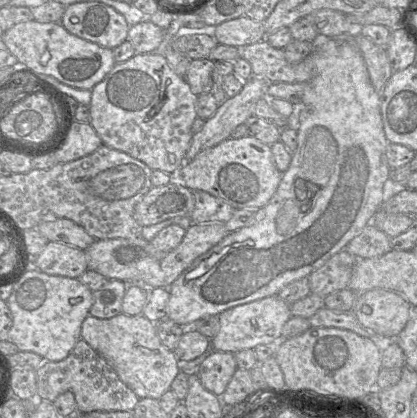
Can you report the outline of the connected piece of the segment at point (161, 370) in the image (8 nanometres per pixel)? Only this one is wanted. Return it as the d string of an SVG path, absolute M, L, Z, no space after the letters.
M120 313L107 319L88 315L81 325L81 338L109 363L120 380L139 399L159 400L170 390L172 382L180 372L180 361L173 351L162 344L155 324L142 314Z

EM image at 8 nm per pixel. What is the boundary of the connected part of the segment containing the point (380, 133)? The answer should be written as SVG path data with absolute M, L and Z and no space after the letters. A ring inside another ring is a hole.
M353 30L352 33L350 33L350 35L347 37L320 39L319 42L312 43L314 43L314 75L305 85L305 91L300 105L296 106L297 113L294 115L294 117L286 117L289 120L288 128L292 128L297 131L297 148L295 152L292 153L290 165L288 169L282 173L278 188L269 202L265 206L255 210L255 219L253 220L252 224L228 233L218 244L213 246L203 255L197 257L191 263L191 265L189 265L169 286L169 300L167 303L166 317L178 325L192 324L205 316L219 315L222 311L228 310L235 306L259 300L268 296L276 296L288 284L301 278L307 278L312 272L324 265L333 255L343 250L366 225L371 223L374 215L379 211L382 203L389 193L390 185L392 183L389 178L390 167L387 162L387 146L389 142L384 132L381 117L380 92L377 92L373 87L363 56L353 42ZM299 178L306 181L313 181L318 186L318 191L311 200L311 203L308 203L308 213L303 214L302 212L301 219L299 220L295 229L288 234L280 234L276 229L276 216L280 208L287 200L296 199L294 193L294 182Z

